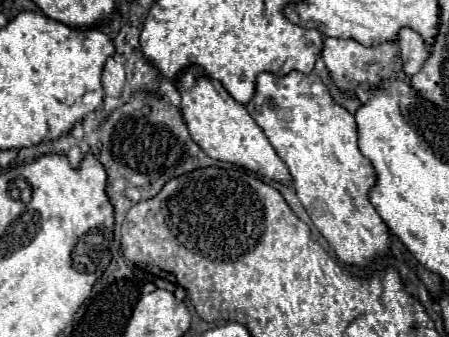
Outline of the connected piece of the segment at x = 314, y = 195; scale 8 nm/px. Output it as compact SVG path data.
M296 71L286 77L260 73L256 95L246 109L262 127L278 157L288 165L300 203L334 247L336 257L346 265L366 267L374 259L390 255L390 231L370 203L376 171L358 149L354 115L332 101L320 77Z

